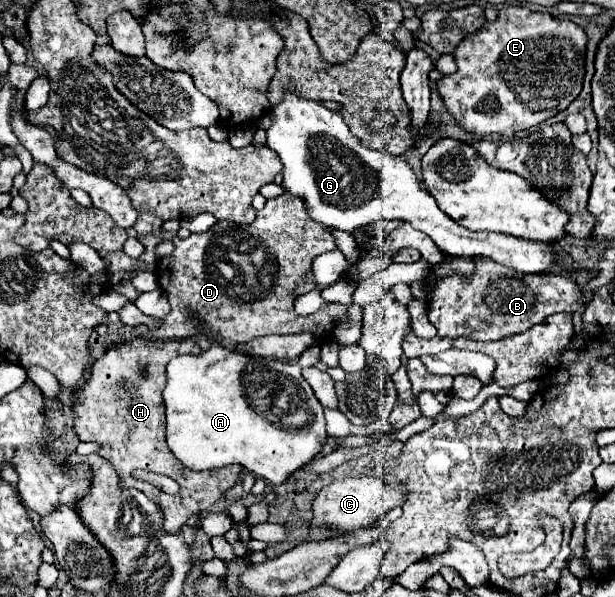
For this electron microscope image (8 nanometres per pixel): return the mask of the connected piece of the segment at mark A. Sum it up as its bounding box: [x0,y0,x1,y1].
[163,343,329,485]

